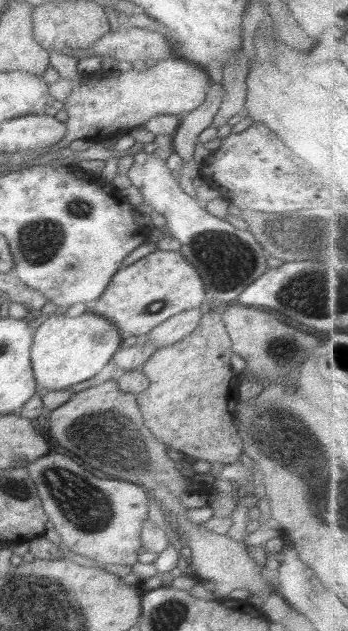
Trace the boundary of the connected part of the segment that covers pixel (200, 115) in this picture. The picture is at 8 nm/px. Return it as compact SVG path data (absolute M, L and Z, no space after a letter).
M211 80L205 101L197 109L190 111L176 129L173 136L173 147L174 151L183 158L183 163L193 158L199 134L212 125L223 96L225 96L225 89L221 81Z

